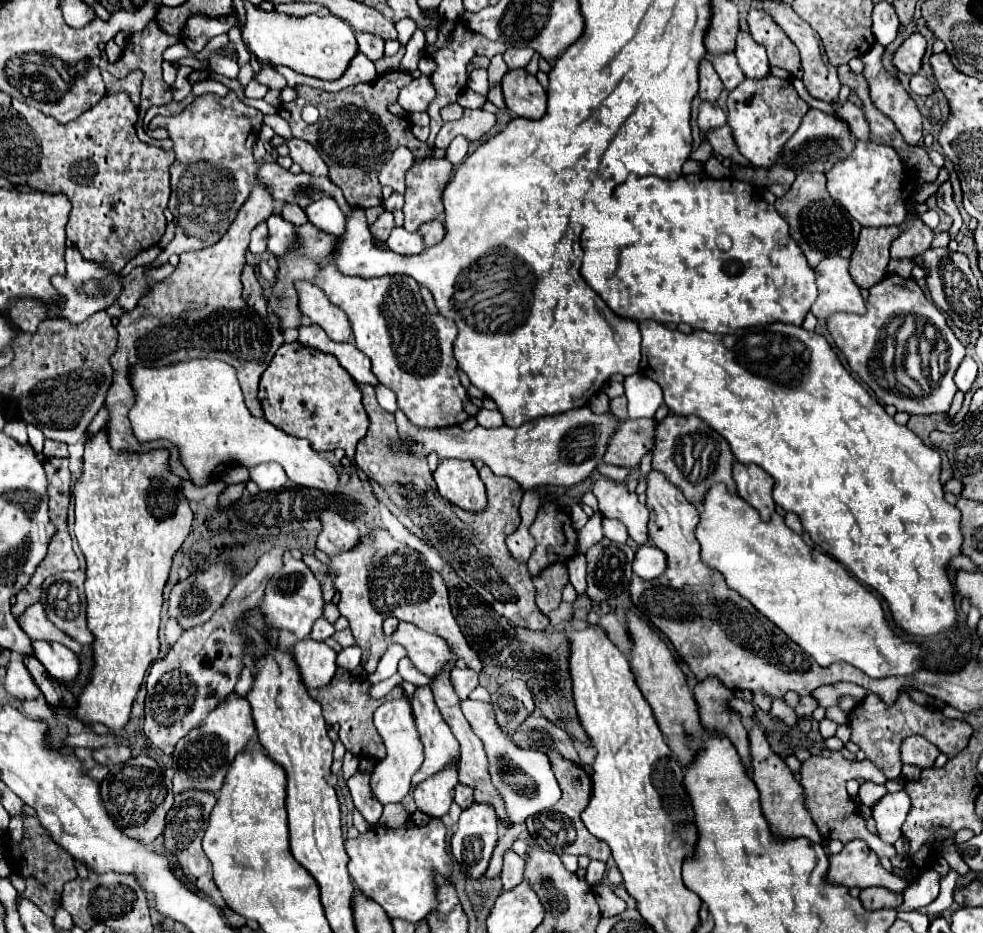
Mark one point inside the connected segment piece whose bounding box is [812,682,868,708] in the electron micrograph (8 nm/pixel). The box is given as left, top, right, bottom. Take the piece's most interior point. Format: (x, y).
(828, 696)

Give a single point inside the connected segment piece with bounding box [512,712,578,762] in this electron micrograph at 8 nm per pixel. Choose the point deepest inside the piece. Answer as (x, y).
(536, 733)

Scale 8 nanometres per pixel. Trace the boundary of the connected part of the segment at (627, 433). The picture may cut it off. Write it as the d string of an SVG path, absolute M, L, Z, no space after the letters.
M620 420L614 438L606 446L604 462L624 468L634 468L640 464L640 458L650 450L654 436L654 420Z

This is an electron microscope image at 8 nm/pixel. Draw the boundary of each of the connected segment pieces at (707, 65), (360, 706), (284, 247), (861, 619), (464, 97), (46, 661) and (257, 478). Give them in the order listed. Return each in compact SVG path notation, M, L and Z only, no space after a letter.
M702 60L700 64L700 98L704 102L716 102L722 92L722 82L710 60Z
M338 668L334 680L328 686L310 690L310 696L322 704L326 722L338 722L340 724L338 736L342 740L342 744L346 746L346 750L350 750L362 758L382 760L382 758L386 758L386 748L384 748L384 742L382 742L376 726L370 724L372 714L376 712L380 702L370 698L370 686L372 684L368 680L350 680L350 672L344 668Z
M272 214L268 220L268 228L270 228L270 240L268 240L268 248L274 256L282 256L290 250L290 246L294 244L294 224L286 222L282 216Z
M718 484L706 492L702 504L698 506L700 520L696 526L696 540L702 548L702 562L726 578L726 584L746 598L762 616L774 622L790 640L794 640L806 654L810 654L820 666L830 666L832 662L848 662L870 678L884 676L908 676L914 674L924 664L924 652L918 644L908 644L896 636L880 606L880 600L858 584L846 568L830 558L826 552L808 546L796 532L792 532L780 514L772 514L770 522L762 522L760 514L738 494L730 494L726 486Z
M470 88L462 90L462 94L458 96L458 104L460 104L462 108L480 108L484 102L486 102L486 98L480 96L480 94L476 94L476 92L470 90Z
M34 640L32 646L34 646L34 656L42 662L42 666L52 678L66 684L72 684L78 678L80 660L72 650L68 650L62 644L44 640Z
M268 462L268 464L250 468L250 480L254 480L260 490L278 490L280 486L284 486L284 482L288 478L286 478L286 472L282 466Z

